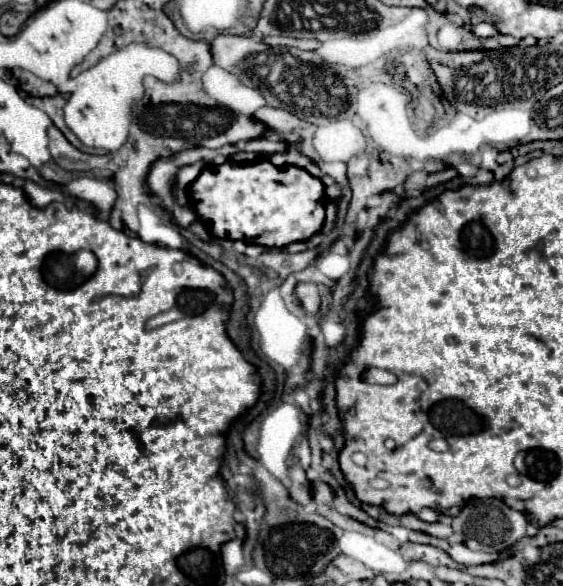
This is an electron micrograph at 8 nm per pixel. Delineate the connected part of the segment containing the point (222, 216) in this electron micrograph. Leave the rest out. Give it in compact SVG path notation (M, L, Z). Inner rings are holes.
M267 160L231 162L205 168L191 184L191 198L199 220L211 222L215 238L283 248L291 242L309 240L325 222L325 186L319 178L297 166L277 168Z

